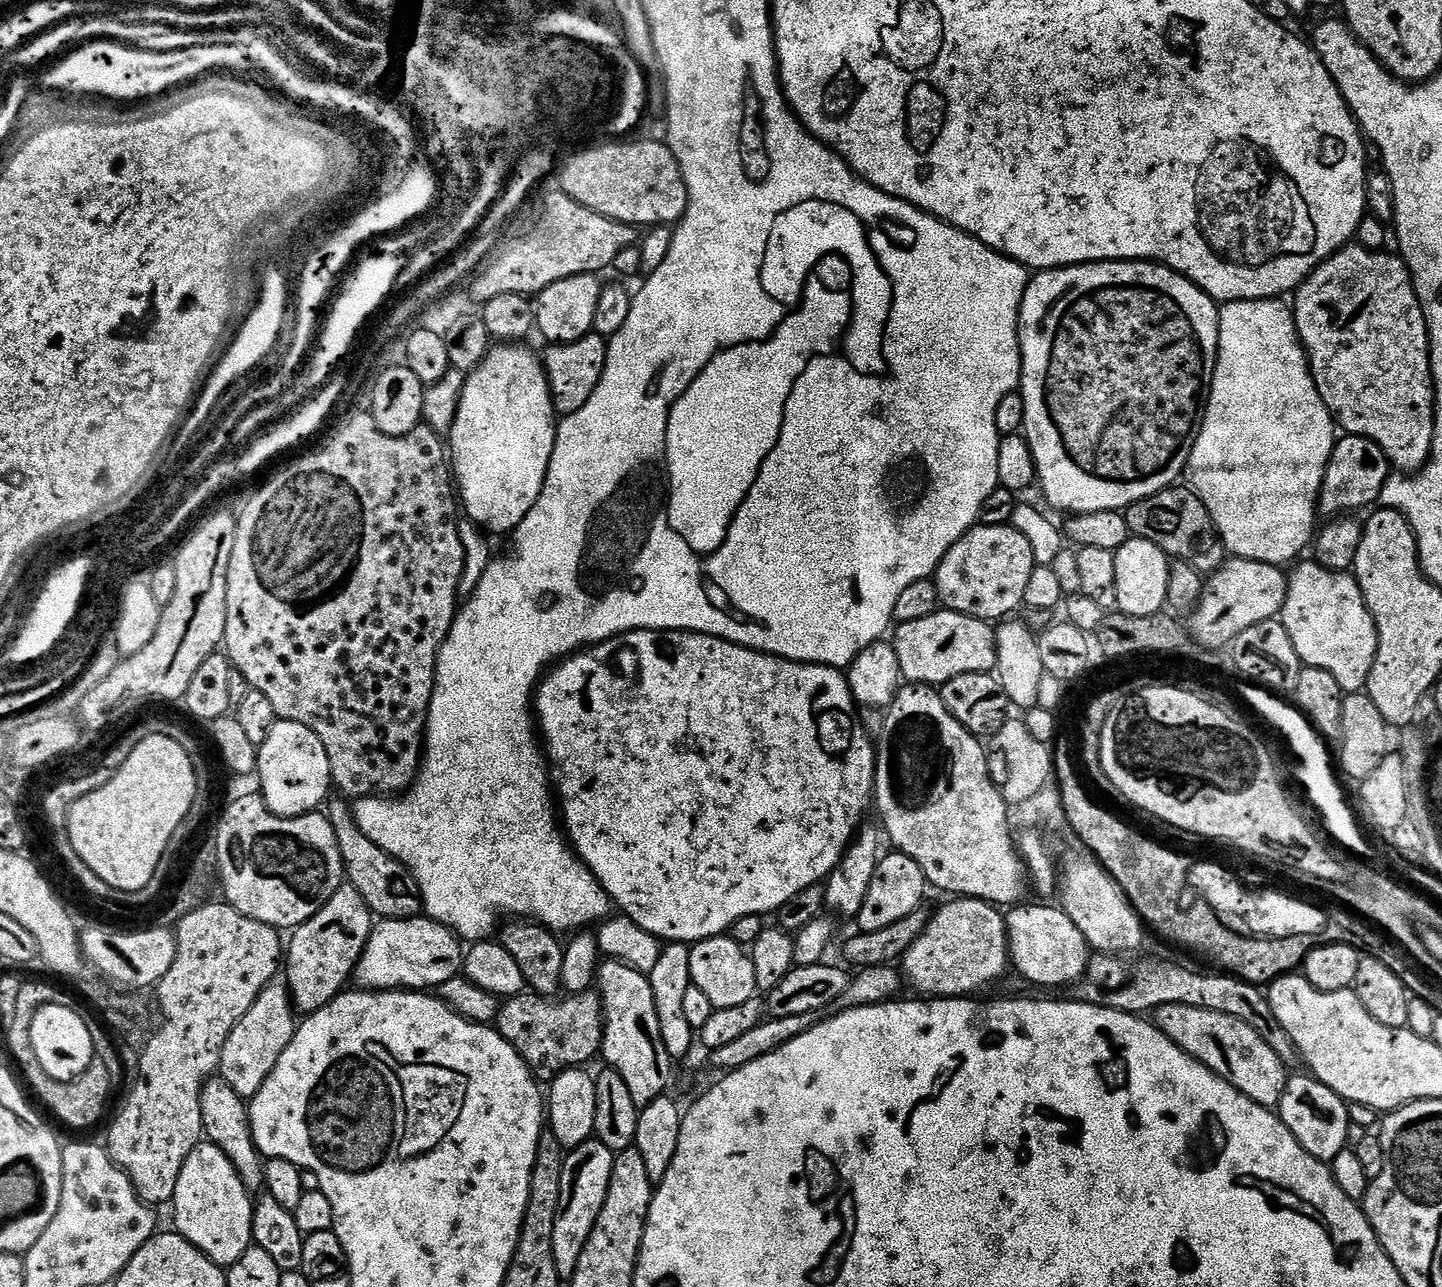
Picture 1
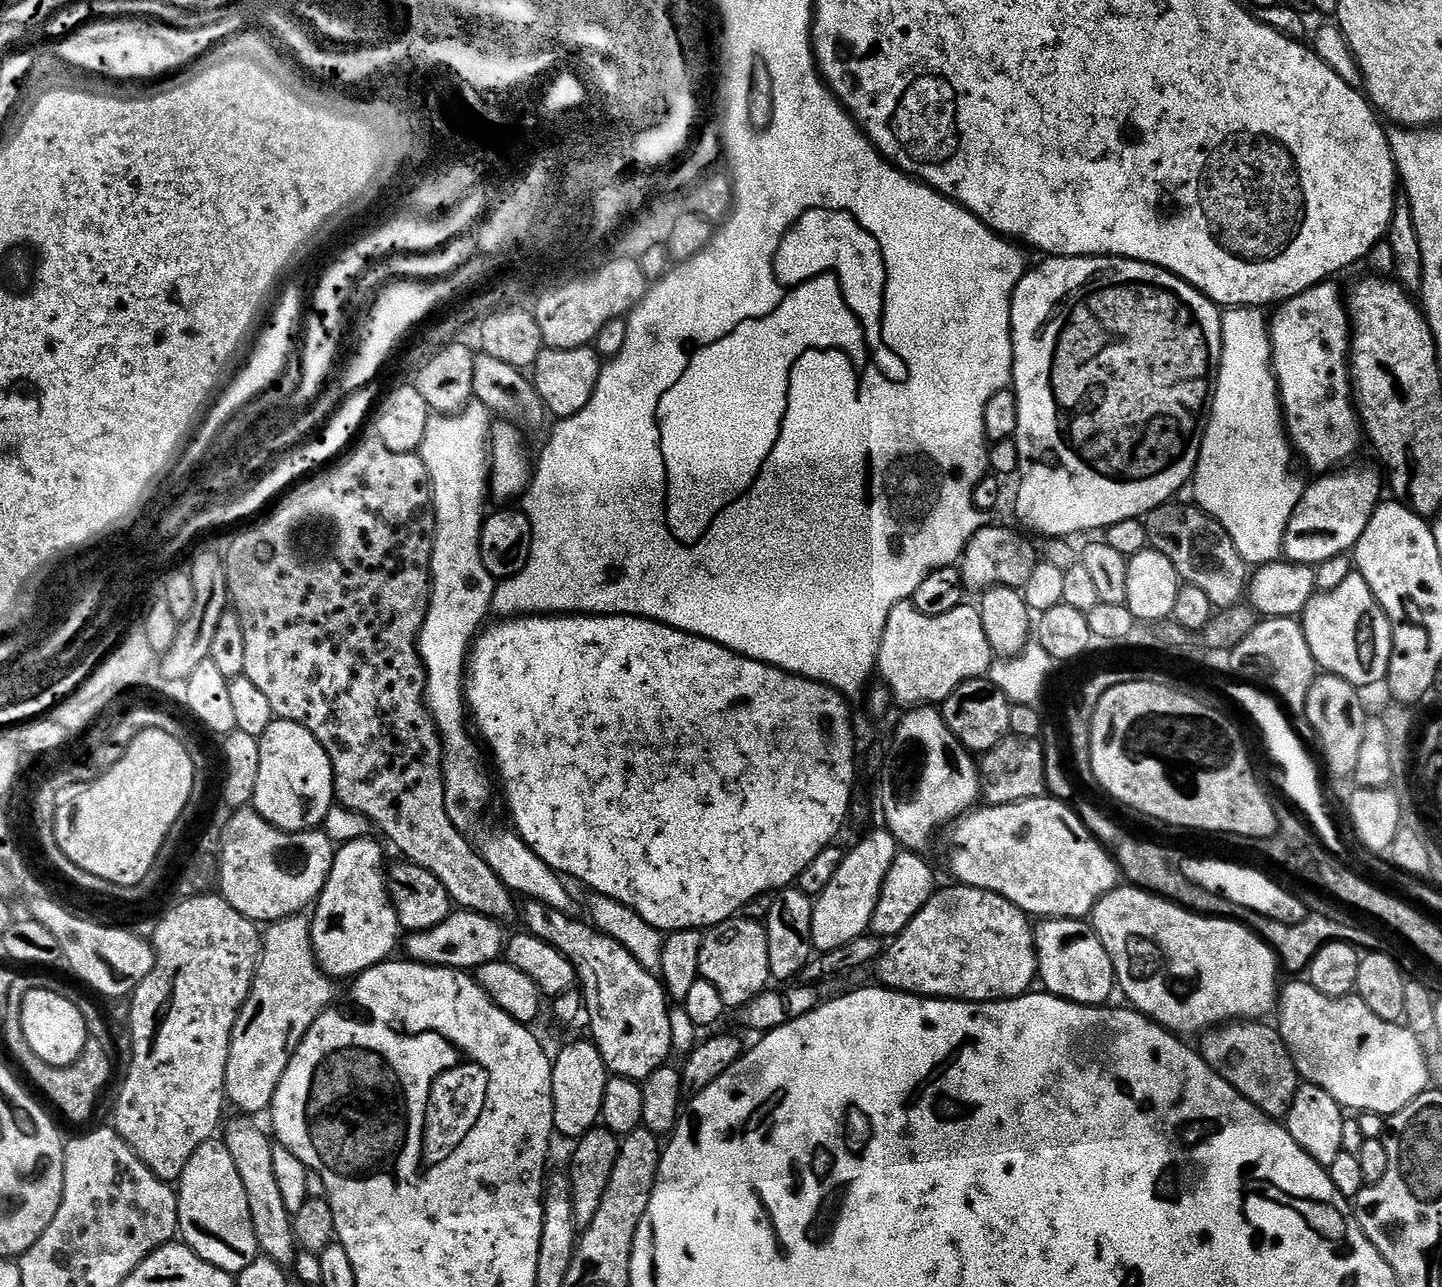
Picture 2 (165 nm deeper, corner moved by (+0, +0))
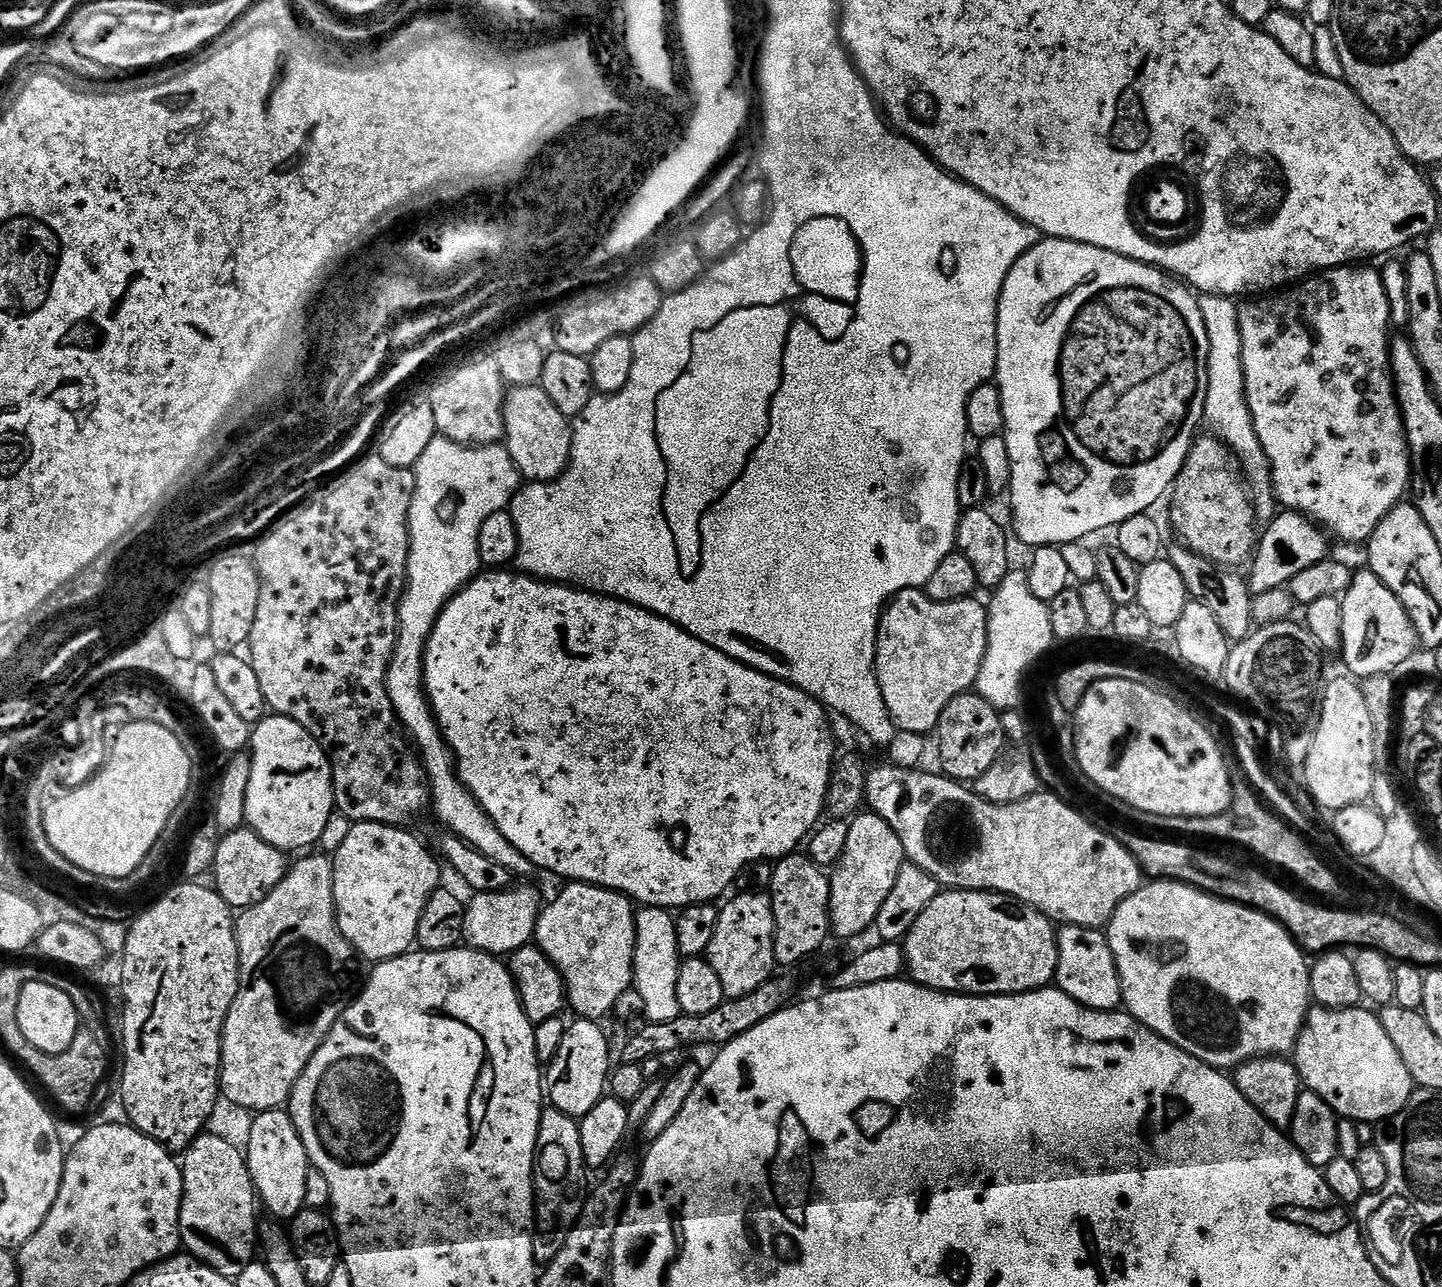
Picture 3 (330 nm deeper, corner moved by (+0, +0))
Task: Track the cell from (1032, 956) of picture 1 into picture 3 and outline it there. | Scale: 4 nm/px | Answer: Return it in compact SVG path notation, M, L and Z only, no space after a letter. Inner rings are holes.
M1065 924L1057 931L1058 966L1055 987L1074 998L1079 1004L1096 1008L1100 1012L1111 1012L1122 1004L1120 975L1114 962L1114 954L1108 945L1107 935L1098 928L1083 928Z

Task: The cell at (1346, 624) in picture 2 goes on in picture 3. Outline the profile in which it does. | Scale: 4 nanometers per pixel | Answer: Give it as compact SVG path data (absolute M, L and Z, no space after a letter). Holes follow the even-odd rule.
M1371 570L1357 571L1352 585L1345 590L1340 601L1342 606L1342 642L1340 652L1344 664L1353 677L1363 678L1374 674L1396 672L1402 662L1417 655L1416 628L1408 611L1398 598L1377 578Z

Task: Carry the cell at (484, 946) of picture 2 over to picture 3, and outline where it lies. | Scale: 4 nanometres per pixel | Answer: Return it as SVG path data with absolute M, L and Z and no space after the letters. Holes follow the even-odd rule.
M513 886L500 892L478 892L467 901L464 910L463 943L479 952L507 958L514 950L533 943L542 899L532 888Z

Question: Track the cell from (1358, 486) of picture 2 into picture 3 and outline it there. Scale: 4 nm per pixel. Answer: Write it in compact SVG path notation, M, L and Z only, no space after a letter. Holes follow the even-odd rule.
M1281 511L1267 521L1268 528L1259 533L1258 543L1251 557L1252 573L1247 573L1248 587L1252 595L1266 594L1266 590L1274 590L1291 585L1292 580L1302 570L1314 566L1318 562L1329 559L1328 543L1330 537L1323 528L1317 526L1301 512Z

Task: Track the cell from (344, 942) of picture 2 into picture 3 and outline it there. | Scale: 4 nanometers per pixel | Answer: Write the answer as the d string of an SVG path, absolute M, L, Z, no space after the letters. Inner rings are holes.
M374 822L353 823L350 834L346 834L346 842L338 846L331 861L336 925L342 938L346 938L346 942L350 942L350 946L356 951L357 957L365 961L368 959L372 960L371 962L379 962L392 960L396 956L413 951L422 910L433 892L442 884L442 864L435 855L433 856L428 853L427 846L418 837L411 836L403 827Z

